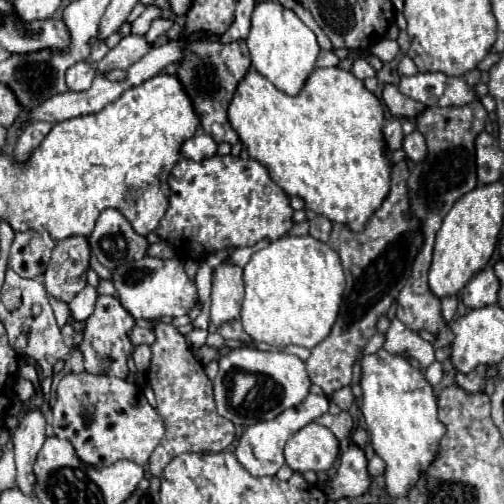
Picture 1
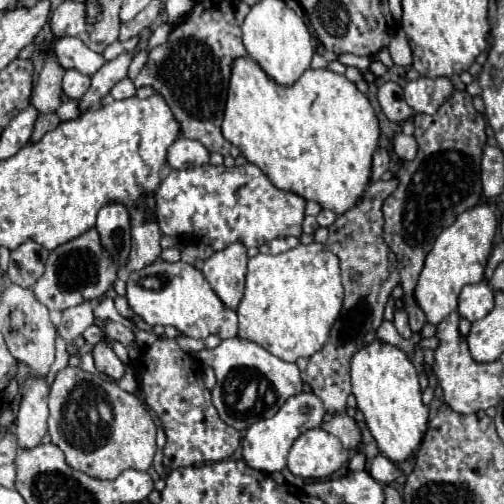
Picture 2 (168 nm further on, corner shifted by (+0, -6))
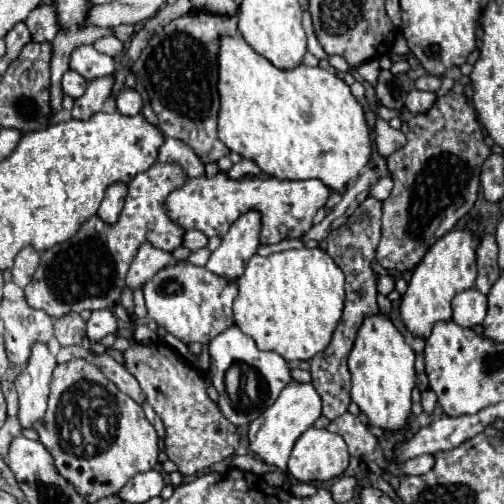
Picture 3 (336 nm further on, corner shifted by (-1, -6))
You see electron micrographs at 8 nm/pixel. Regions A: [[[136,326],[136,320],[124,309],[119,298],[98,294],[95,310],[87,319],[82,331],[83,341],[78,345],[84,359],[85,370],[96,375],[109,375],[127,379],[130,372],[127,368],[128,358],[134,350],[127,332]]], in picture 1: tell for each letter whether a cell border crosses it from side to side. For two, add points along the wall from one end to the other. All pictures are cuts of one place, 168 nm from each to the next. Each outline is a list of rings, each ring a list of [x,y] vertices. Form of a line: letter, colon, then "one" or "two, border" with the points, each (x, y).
A: one

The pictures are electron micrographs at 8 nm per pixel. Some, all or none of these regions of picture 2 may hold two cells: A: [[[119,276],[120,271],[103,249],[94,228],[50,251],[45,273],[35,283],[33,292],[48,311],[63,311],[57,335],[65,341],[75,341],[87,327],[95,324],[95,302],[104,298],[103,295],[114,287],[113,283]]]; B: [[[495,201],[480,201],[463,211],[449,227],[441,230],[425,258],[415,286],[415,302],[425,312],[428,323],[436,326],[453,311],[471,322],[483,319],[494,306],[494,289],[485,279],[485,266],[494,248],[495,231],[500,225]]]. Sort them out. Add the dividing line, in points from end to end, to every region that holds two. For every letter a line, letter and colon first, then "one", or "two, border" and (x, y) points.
A: two, border (94, 302), (91, 300), (80, 302), (76, 305), (68, 306), (63, 311)
B: two, border (484, 280), (466, 284), (460, 290), (457, 300), (458, 310)

